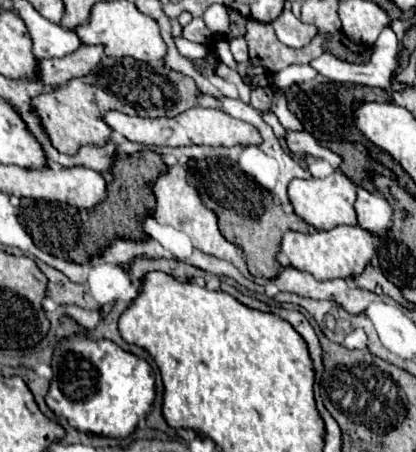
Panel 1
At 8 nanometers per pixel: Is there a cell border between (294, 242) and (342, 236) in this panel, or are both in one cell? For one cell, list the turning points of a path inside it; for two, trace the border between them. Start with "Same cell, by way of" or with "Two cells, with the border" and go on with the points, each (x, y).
Same cell, by way of (311, 245)

